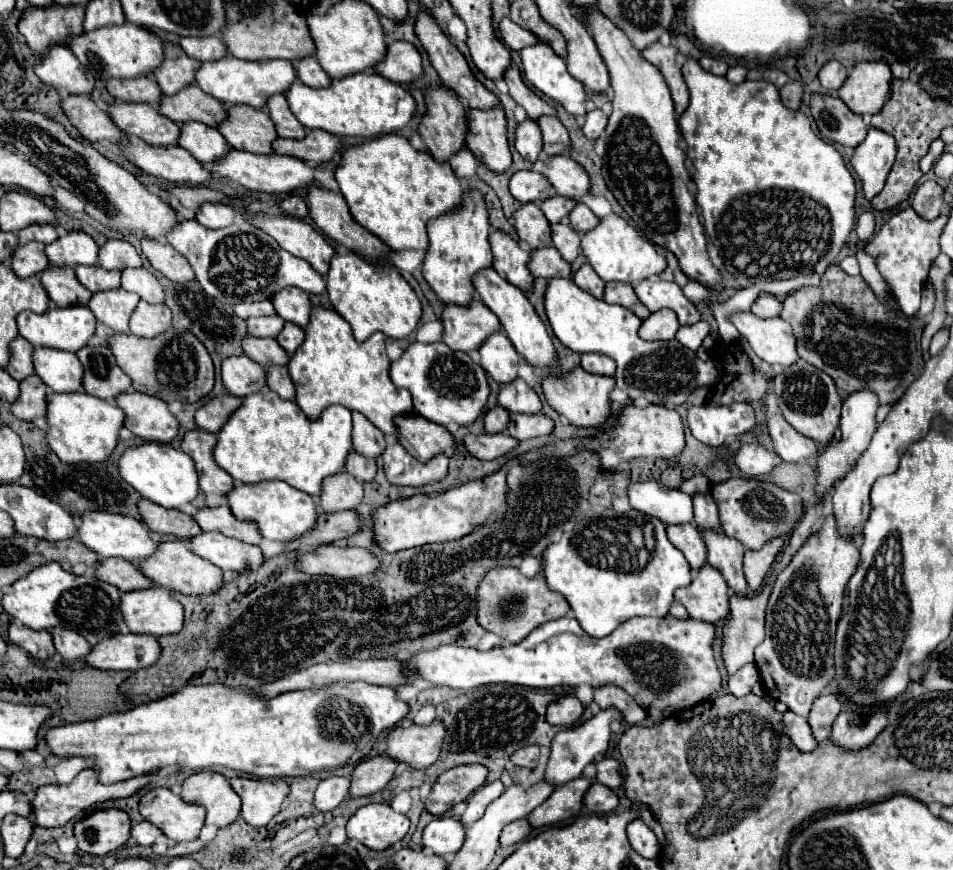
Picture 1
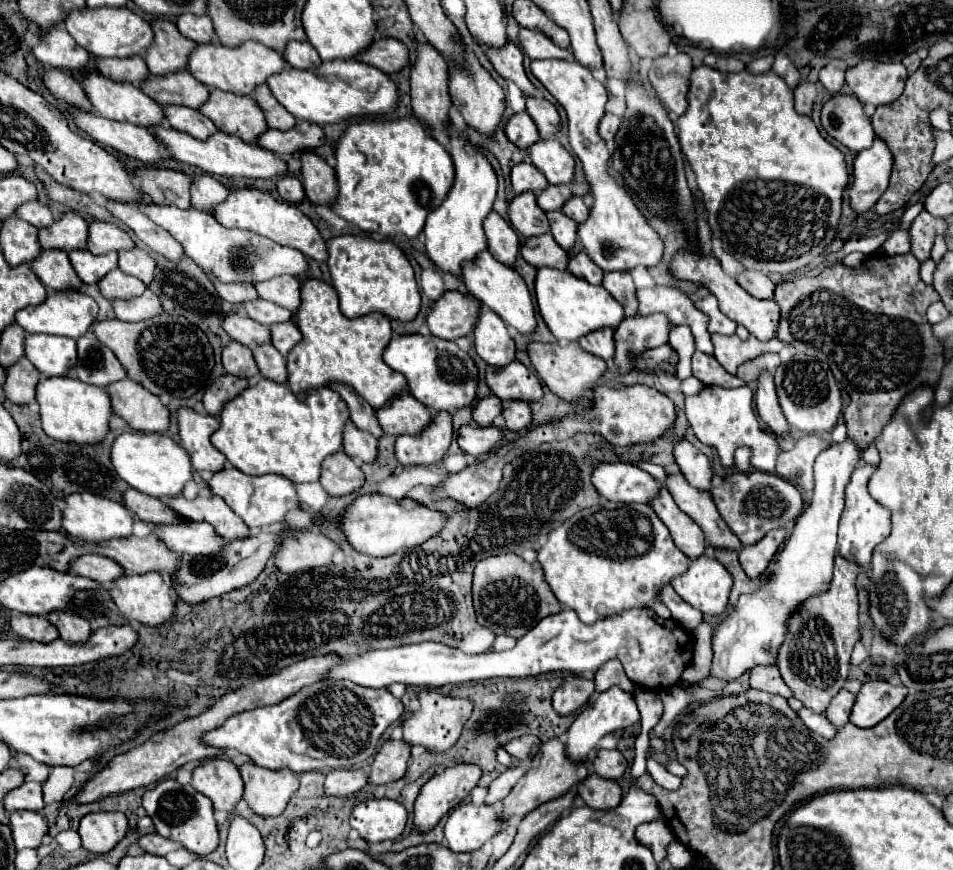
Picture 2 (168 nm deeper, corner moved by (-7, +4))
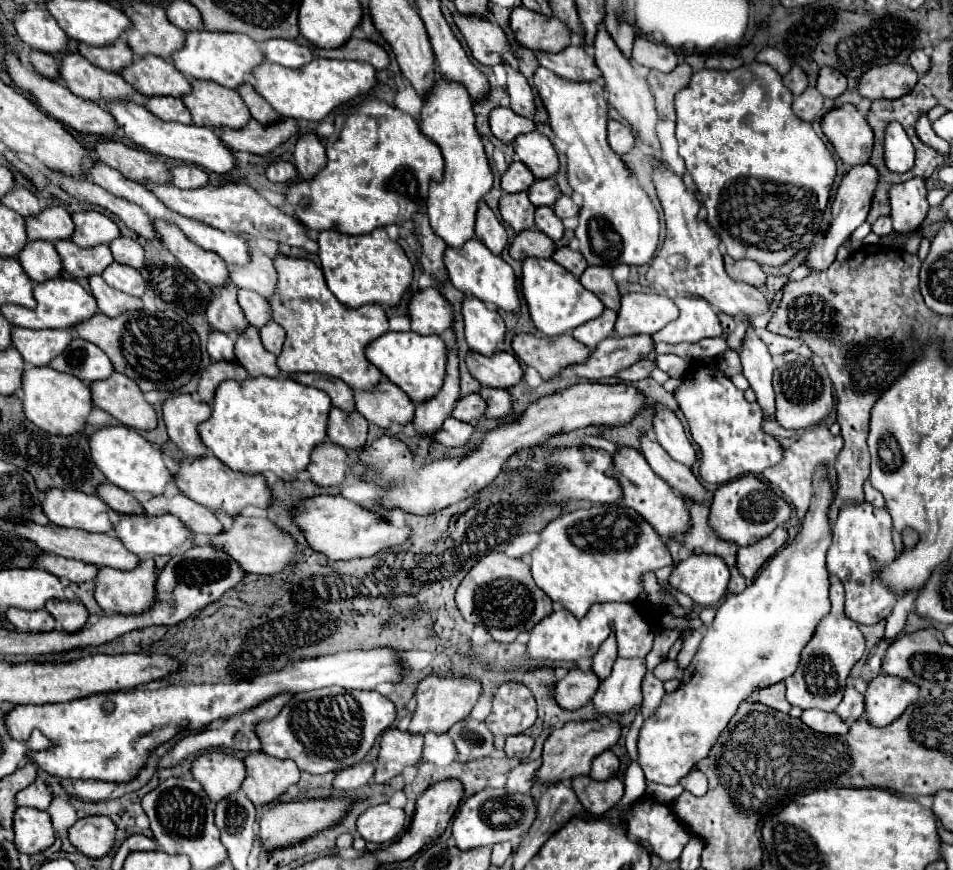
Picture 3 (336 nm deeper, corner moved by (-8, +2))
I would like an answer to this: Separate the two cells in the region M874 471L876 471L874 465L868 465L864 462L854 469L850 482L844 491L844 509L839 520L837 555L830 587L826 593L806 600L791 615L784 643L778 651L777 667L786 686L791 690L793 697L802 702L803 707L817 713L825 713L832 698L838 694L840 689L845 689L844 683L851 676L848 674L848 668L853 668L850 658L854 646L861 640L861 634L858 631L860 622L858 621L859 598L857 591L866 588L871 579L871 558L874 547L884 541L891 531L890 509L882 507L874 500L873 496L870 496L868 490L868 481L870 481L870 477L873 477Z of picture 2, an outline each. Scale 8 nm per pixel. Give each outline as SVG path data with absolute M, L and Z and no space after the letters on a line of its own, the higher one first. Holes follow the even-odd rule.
M862 462L854 469L850 482L844 491L844 509L840 515L837 532L837 555L856 562L859 569L856 588L866 588L871 579L871 558L874 547L884 541L891 531L890 509L882 507L870 496L868 481L873 477L876 467Z
M836 555L829 589L826 593L806 600L791 615L784 643L782 647L779 647L777 667L786 686L791 690L793 697L802 702L803 707L817 713L825 713L832 698L838 694L840 689L845 689L844 683L851 676L848 674L848 668L853 668L850 658L854 646L861 640L861 634L858 631L860 628L858 621L859 598L856 588L858 574L859 569L856 562Z

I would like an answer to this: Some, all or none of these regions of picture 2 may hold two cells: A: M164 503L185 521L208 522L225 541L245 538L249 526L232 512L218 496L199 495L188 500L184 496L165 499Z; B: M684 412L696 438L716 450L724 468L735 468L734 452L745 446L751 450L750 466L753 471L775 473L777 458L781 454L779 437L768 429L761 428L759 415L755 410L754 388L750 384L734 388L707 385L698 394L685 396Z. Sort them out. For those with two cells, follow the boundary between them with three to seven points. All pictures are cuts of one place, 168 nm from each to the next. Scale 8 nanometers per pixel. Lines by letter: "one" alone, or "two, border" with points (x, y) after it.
A: one
B: one

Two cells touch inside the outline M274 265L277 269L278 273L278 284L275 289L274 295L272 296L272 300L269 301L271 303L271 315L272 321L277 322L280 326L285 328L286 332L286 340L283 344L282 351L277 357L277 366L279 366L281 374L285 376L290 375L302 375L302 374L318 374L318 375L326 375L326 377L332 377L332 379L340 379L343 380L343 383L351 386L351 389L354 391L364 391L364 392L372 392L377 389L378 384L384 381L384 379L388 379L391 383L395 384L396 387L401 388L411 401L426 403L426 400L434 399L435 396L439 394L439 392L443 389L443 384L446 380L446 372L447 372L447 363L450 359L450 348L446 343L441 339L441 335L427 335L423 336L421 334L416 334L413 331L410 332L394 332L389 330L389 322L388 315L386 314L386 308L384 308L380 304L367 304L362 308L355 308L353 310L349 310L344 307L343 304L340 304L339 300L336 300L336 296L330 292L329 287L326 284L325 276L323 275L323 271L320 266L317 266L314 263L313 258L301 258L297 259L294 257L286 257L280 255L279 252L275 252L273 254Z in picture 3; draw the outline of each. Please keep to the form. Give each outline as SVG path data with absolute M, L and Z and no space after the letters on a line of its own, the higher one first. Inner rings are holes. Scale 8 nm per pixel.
M275 252L273 259L278 273L278 284L272 300L269 301L271 303L272 321L283 326L286 332L286 340L277 357L277 366L279 366L281 374L285 376L326 375L326 377L332 377L332 379L343 380L343 383L351 386L354 391L374 393L378 384L381 384L386 377L377 366L371 365L367 355L365 355L365 350L377 338L380 338L386 332L390 332L386 308L380 304L367 304L362 308L353 310L344 307L339 300L336 300L336 296L330 292L322 269L314 263L311 257L297 259Z
M391 331L367 346L365 355L371 365L377 366L386 379L401 388L411 401L426 403L426 400L434 399L443 389L450 348L438 334L423 336L413 331Z

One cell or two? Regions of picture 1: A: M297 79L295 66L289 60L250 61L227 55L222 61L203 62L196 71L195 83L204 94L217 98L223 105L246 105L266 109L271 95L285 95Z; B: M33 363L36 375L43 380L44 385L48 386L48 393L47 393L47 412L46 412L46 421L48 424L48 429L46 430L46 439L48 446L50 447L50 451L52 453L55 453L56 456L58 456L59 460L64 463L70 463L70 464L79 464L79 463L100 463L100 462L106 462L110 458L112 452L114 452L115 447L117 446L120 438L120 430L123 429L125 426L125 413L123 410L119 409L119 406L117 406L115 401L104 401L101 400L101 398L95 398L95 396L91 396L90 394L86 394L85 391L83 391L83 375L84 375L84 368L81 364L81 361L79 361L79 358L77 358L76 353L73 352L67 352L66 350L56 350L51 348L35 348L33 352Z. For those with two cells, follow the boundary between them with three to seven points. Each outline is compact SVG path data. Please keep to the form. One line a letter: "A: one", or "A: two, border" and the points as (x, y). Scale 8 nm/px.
A: one
B: two, border (49, 391), (55, 393), (82, 391)

